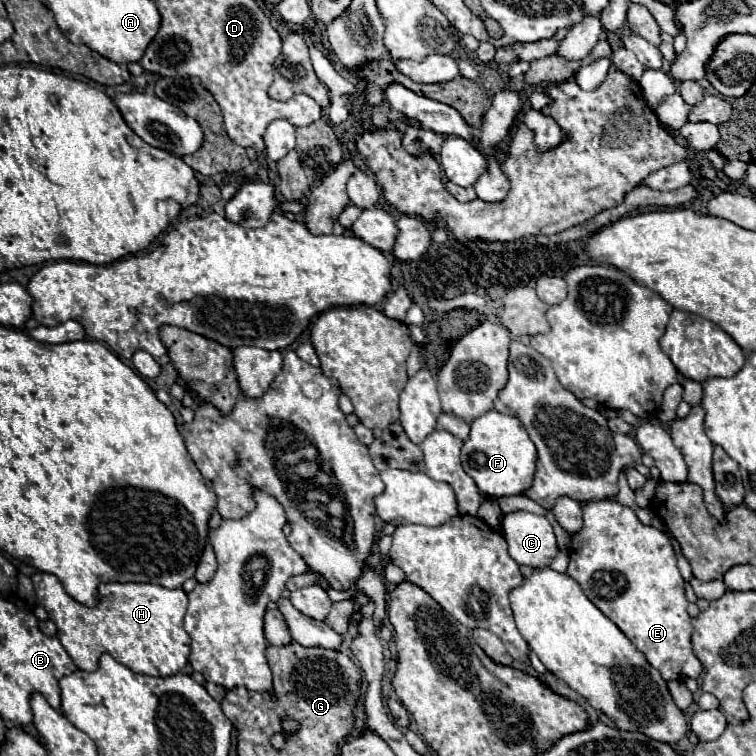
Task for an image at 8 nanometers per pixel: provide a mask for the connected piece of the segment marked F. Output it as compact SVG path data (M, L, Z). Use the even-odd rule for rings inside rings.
M490 410L472 422L470 436L462 446L460 458L464 472L476 482L484 496L518 496L532 484L536 468L536 446L528 438L518 418Z

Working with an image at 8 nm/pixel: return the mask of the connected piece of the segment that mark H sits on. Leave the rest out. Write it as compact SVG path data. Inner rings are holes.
M36 572L32 584L38 602L46 608L50 620L58 628L58 640L80 670L94 672L98 668L98 658L104 652L132 672L148 676L174 676L186 666L190 656L190 636L182 626L188 606L182 588L168 590L158 584L110 582L100 586L102 596L98 606L88 608L68 596L54 574Z

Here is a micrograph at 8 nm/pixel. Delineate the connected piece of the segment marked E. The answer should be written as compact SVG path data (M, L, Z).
M602 500L588 502L584 506L584 528L572 534L570 540L570 564L566 574L574 578L588 600L598 606L634 644L642 650L648 662L660 670L664 680L700 678L704 666L692 650L692 624L688 614L688 600L684 594L684 578L676 566L676 552L670 538L638 520L636 512L620 502Z

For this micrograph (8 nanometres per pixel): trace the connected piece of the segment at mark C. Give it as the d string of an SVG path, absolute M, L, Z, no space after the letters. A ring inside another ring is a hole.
M510 512L504 516L502 532L508 544L508 554L520 566L546 568L558 554L556 536L546 516Z

